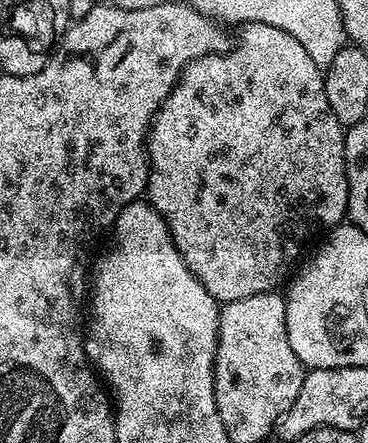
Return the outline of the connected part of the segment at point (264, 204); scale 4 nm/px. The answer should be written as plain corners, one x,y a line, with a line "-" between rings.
256,20
238,29
240,44
228,47
225,52
212,52
188,64
179,76
179,83
165,98
151,120
145,147
151,172
147,175
146,199
165,218
171,231
171,241
177,246
181,258
189,270
209,290
214,300
226,302
249,298
253,294
276,291
288,279
287,267
303,252
303,247
315,235
326,233
336,224
344,223
347,216
347,163
345,162
345,129
337,122
337,114
329,110
329,98
325,98
325,72
320,64
309,58
309,53
293,34
277,30
277,26
265,26

